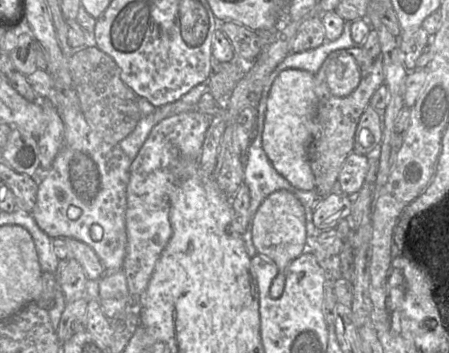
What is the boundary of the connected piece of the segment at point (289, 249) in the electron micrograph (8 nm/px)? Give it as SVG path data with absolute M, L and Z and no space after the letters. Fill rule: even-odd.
M287 190L275 191L259 206L252 217L250 228L257 254L269 258L278 268L278 274L271 284L269 295L272 298L279 298L285 286L286 269L308 247L305 209L293 193Z

